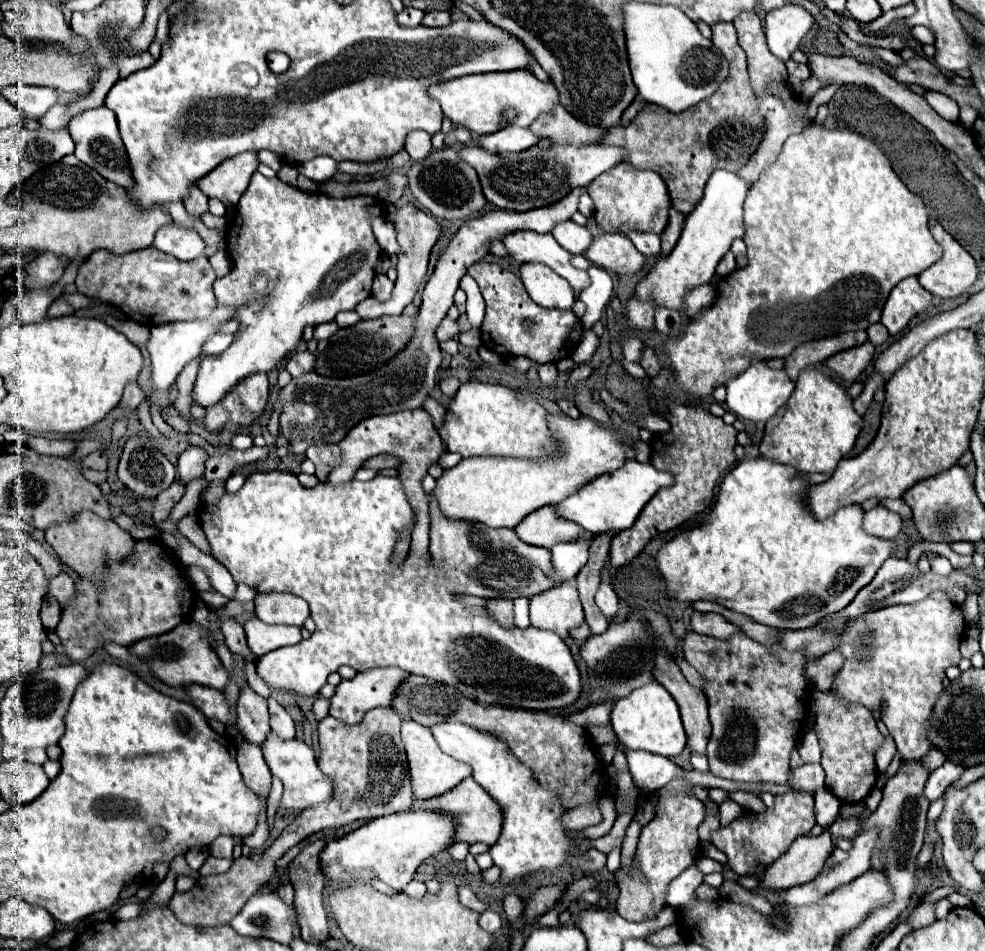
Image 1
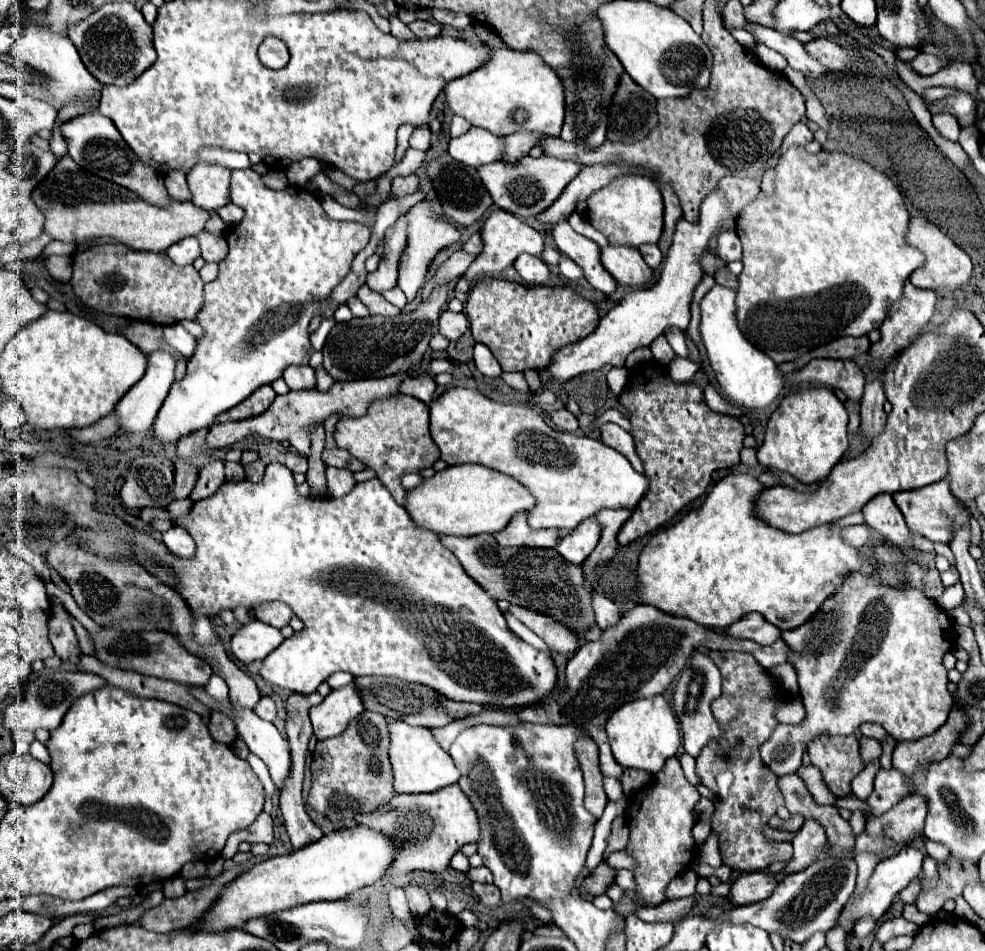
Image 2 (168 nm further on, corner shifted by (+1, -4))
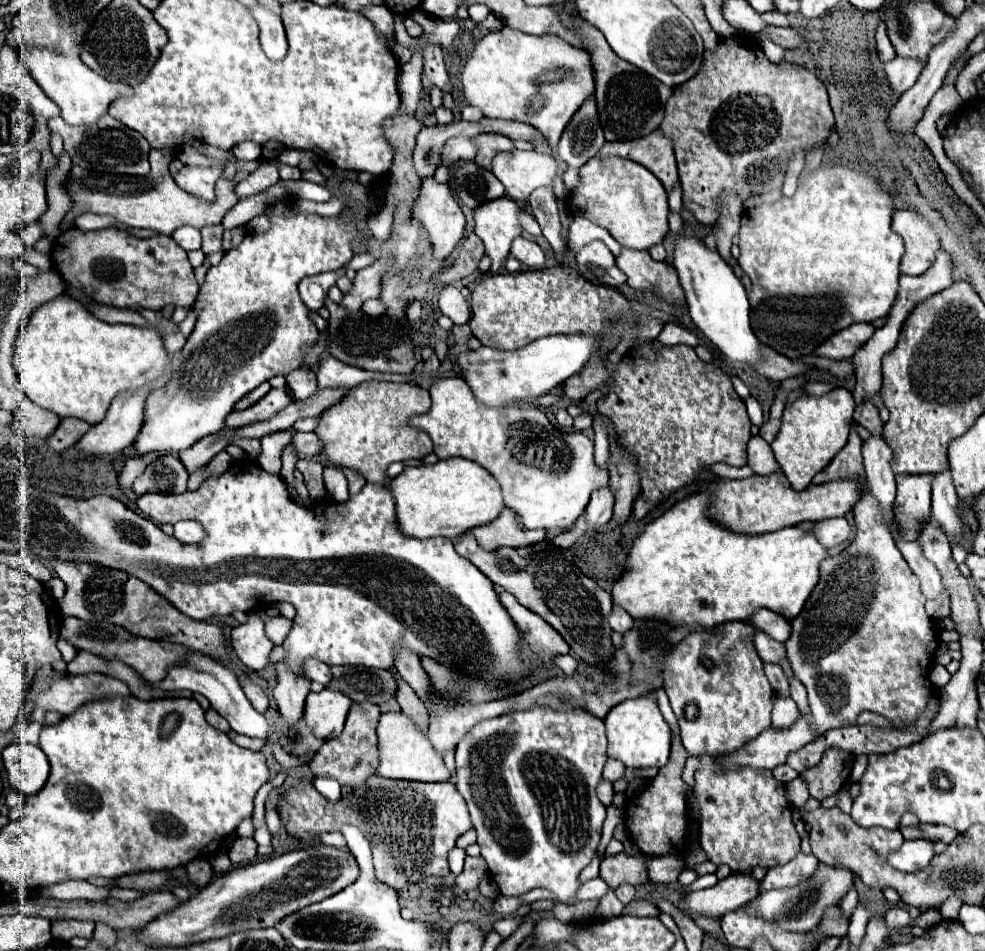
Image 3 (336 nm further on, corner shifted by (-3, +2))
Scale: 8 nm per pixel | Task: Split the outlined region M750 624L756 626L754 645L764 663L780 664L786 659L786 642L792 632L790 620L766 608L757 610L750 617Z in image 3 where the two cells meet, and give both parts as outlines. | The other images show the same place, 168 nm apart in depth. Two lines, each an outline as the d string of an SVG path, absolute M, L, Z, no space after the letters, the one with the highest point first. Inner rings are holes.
M766 608L757 610L757 613L750 617L749 622L756 626L756 630L769 634L777 642L786 642L791 636L790 620Z
M758 631L754 635L754 645L758 656L764 663L780 664L786 659L786 647L784 642L777 642L769 634Z

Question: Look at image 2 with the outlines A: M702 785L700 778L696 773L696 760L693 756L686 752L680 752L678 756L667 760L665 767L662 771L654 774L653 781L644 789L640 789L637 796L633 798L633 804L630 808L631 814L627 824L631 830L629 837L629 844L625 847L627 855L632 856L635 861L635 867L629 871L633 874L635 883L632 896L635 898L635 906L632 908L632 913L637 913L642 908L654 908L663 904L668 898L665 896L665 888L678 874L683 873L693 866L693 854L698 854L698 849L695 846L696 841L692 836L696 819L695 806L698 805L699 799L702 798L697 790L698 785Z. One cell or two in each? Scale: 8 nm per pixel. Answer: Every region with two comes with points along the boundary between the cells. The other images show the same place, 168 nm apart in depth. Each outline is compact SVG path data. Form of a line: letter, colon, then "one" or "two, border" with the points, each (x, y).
A: two, border (678, 756), (678, 763), (682, 774), (695, 786)

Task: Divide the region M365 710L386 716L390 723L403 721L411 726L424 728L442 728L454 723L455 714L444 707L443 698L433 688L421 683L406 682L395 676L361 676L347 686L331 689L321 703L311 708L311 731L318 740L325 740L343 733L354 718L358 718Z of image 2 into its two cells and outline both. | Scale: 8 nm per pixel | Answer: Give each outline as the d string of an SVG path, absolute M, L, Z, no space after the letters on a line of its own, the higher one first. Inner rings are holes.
M361 676L355 678L354 683L362 692L364 709L383 714L390 723L403 721L411 726L434 729L452 724L457 718L444 707L437 691L421 683L406 682L395 676Z
M351 683L331 689L328 696L309 711L311 731L318 740L339 736L364 711L362 692L358 685Z

